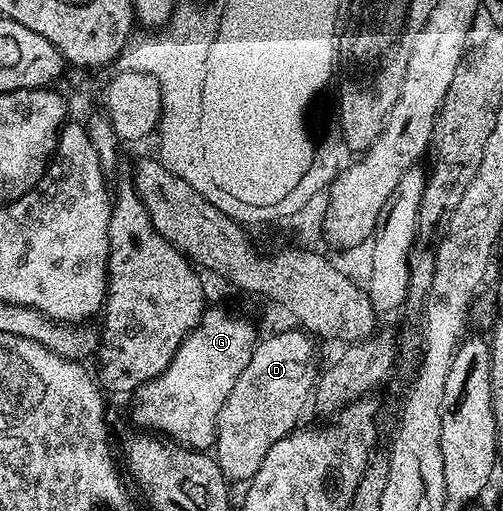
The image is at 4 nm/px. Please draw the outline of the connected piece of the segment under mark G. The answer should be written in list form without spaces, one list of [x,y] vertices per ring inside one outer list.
[[[206,309],[201,317],[201,323],[179,344],[171,364],[159,375],[147,380],[140,388],[133,391],[131,401],[133,407],[129,414],[133,417],[132,424],[142,431],[164,436],[180,446],[192,447],[194,450],[208,451],[217,439],[217,421],[224,401],[231,393],[231,388],[251,360],[254,346],[259,341],[258,331],[245,318],[232,314],[229,310]]]

